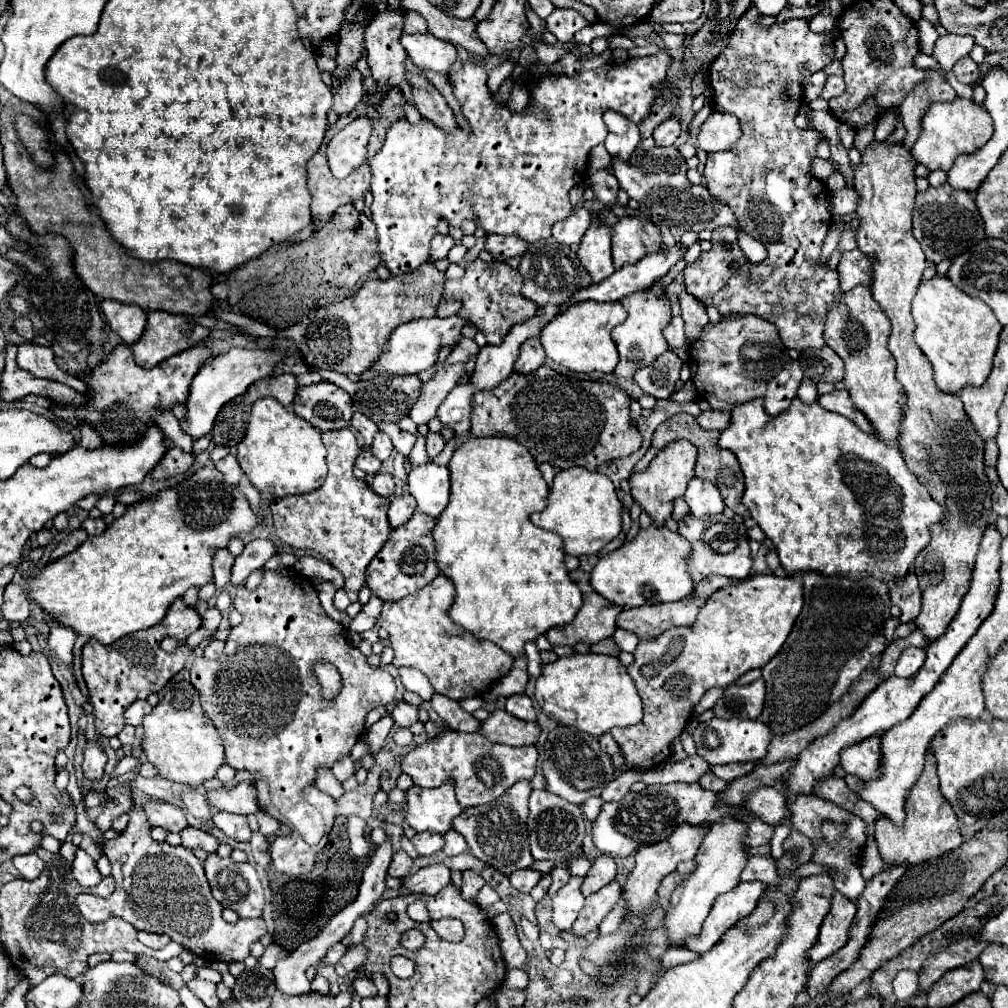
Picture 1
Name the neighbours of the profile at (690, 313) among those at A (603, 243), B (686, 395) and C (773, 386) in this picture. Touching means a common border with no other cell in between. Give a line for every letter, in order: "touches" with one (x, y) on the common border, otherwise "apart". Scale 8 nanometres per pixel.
A: apart
B: apart
C: touches (700, 334)

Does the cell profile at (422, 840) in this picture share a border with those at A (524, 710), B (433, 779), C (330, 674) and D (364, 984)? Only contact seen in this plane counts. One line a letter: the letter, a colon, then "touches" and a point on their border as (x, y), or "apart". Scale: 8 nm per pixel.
A: apart
B: apart
C: apart
D: apart

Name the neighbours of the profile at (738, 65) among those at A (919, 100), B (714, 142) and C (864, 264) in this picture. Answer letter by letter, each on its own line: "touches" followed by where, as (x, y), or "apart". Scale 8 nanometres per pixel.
A: apart
B: touches (740, 126)
C: touches (839, 280)

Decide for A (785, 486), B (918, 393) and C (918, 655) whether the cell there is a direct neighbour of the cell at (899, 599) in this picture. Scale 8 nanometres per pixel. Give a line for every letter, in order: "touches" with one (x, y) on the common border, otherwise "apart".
A: touches (901, 577)
B: touches (921, 592)
C: apart

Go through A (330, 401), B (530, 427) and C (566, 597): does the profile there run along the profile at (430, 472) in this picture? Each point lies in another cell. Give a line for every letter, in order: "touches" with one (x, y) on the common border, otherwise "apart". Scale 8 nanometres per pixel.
A: apart
B: apart
C: touches (449, 492)

